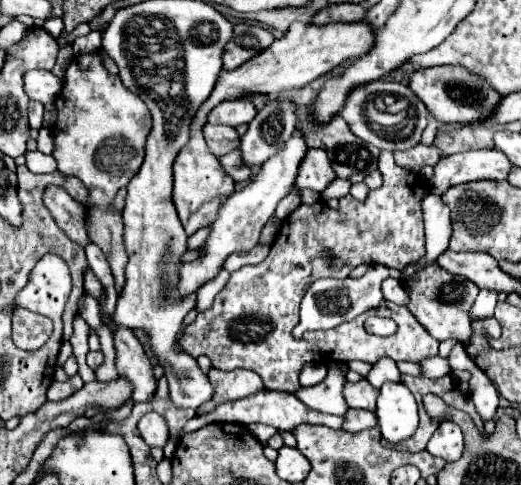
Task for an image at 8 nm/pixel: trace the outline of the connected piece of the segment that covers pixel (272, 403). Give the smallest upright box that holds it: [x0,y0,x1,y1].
[164,390,342,458]

